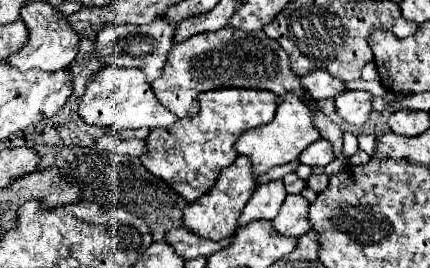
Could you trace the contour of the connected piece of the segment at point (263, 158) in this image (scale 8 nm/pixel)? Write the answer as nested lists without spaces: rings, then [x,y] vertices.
[[[288,94],[284,98],[284,102],[278,106],[272,122],[258,126],[254,130],[248,130],[238,138],[236,152],[238,152],[238,156],[246,156],[252,162],[254,176],[260,176],[274,166],[288,164],[288,162],[296,160],[318,138],[320,136],[312,126],[312,110],[300,98],[296,98],[296,94]]]

